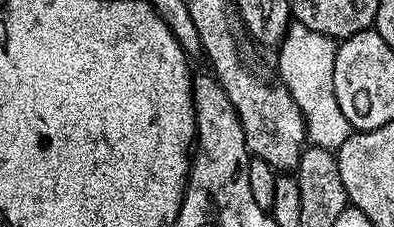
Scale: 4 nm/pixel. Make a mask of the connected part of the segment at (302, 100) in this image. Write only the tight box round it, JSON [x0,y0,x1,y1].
[276,22,352,152]

